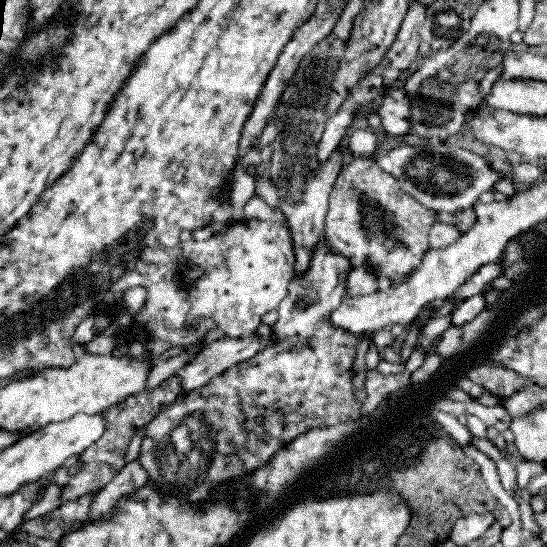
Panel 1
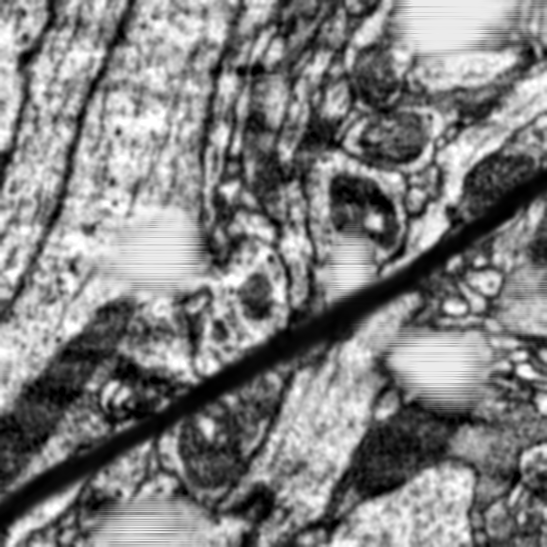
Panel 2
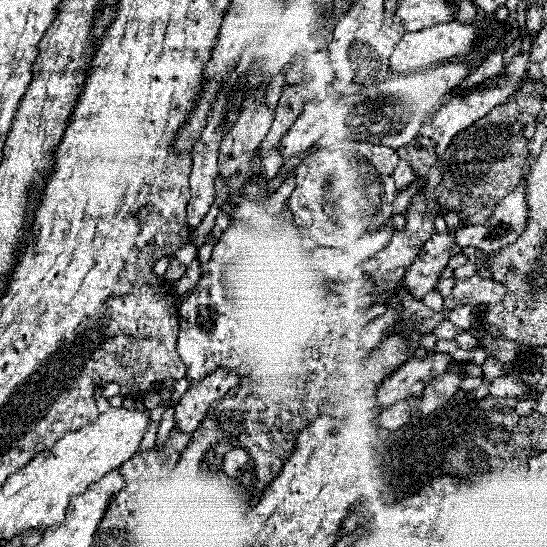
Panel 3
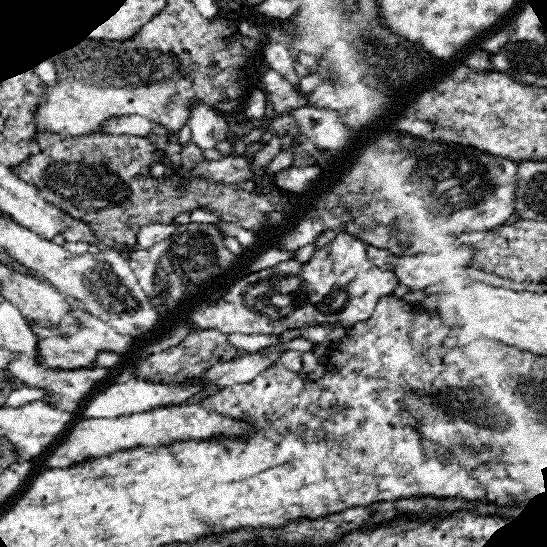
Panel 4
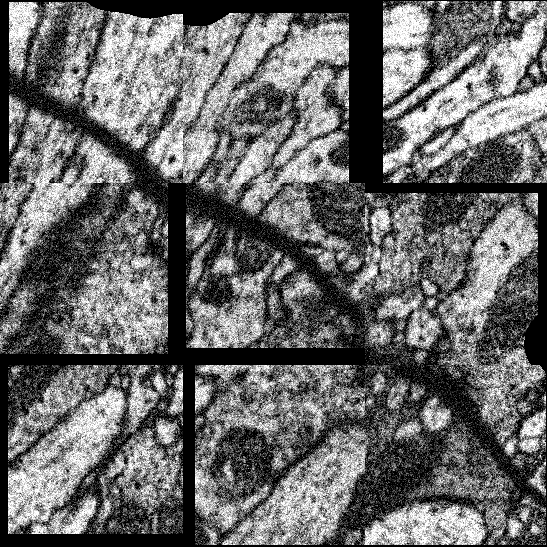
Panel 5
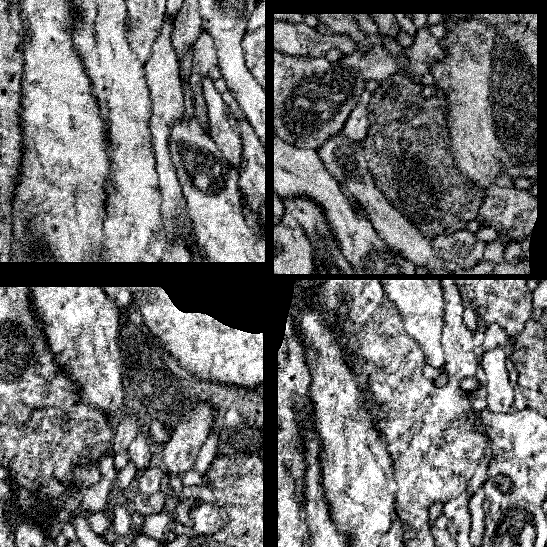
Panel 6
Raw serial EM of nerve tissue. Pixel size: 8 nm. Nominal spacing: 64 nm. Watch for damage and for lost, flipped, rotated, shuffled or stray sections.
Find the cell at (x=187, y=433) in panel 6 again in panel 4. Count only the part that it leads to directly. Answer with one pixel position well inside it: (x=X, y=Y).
(x=338, y=96)

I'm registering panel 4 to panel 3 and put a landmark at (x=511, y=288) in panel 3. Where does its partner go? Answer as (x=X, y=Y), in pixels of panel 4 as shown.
(x=179, y=85)

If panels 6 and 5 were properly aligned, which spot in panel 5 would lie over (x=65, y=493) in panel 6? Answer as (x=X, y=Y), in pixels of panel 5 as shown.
(x=340, y=329)

